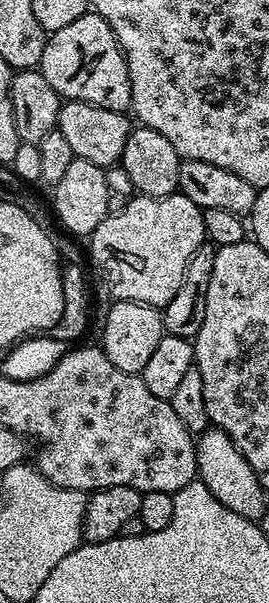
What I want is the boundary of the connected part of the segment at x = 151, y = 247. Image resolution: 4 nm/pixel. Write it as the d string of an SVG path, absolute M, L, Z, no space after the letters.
M180 191L167 197L135 195L123 205L126 205L123 209L115 208L107 213L100 227L96 227L96 231L90 234L88 238L90 257L94 260L99 275L106 280L114 301L135 301L145 305L165 307L172 299L172 295L180 291L184 271L192 255L206 241L202 210Z

